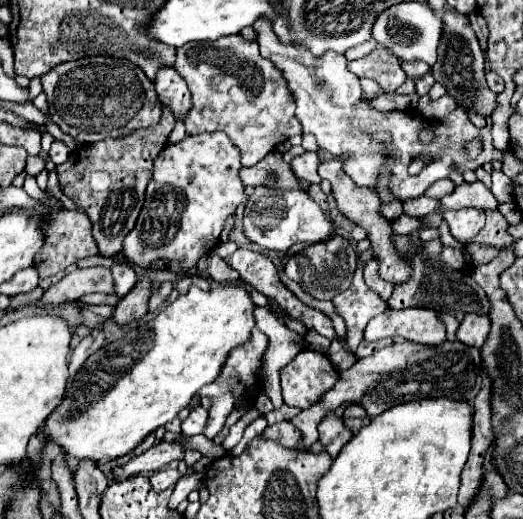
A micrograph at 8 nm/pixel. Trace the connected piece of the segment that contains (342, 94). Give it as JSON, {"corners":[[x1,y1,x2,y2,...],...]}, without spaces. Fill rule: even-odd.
{"corners":[[272,19,256,21,252,23,256,31,256,43,260,45,260,55,268,61,274,63,278,71,282,71,282,77,288,83,288,89,292,93,292,99,296,103,296,119,302,125,302,133,312,133,318,141,318,147,340,157,340,155,350,155,342,163,342,171,352,177,352,181,358,187,368,187,376,189,378,187,378,177,388,169,388,191,398,199,400,203,408,199,416,199,424,195,430,183,438,179,450,177,452,171,464,173,468,169,478,169,488,161,500,161,504,159,504,153,494,149,492,145,492,135,490,127,476,127,468,117,462,107,456,107,450,117,444,119,424,119,418,111,390,111,382,113,376,111,370,105,370,99,364,97,360,89,360,79,346,69,346,59,340,53,326,51,320,57,312,55,306,47,300,43,282,43,274,29,272,29],[432,127,434,137,430,145,424,145,420,141,420,131],[474,137,484,139,484,149,476,159,466,159,462,145],[420,153,442,153,442,159,436,159,426,167,420,175,412,177,408,173,408,165,414,159,414,155]]}

